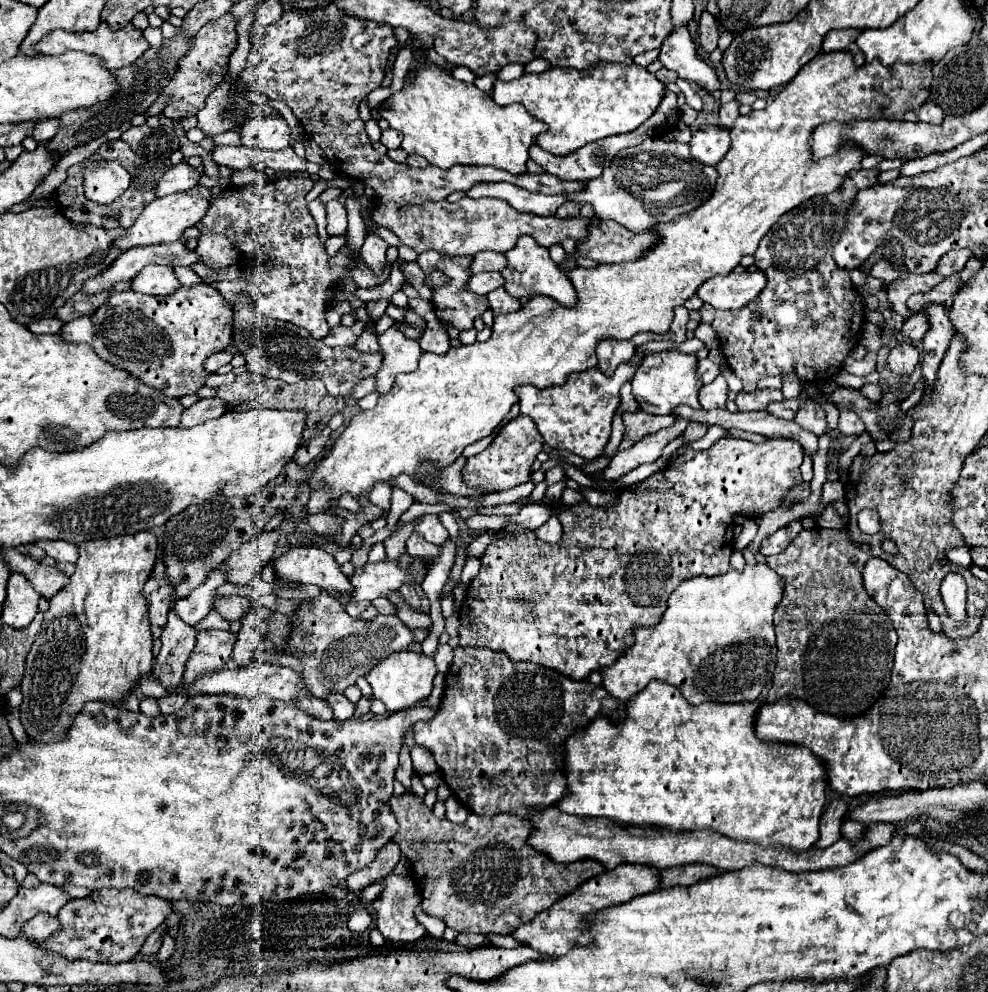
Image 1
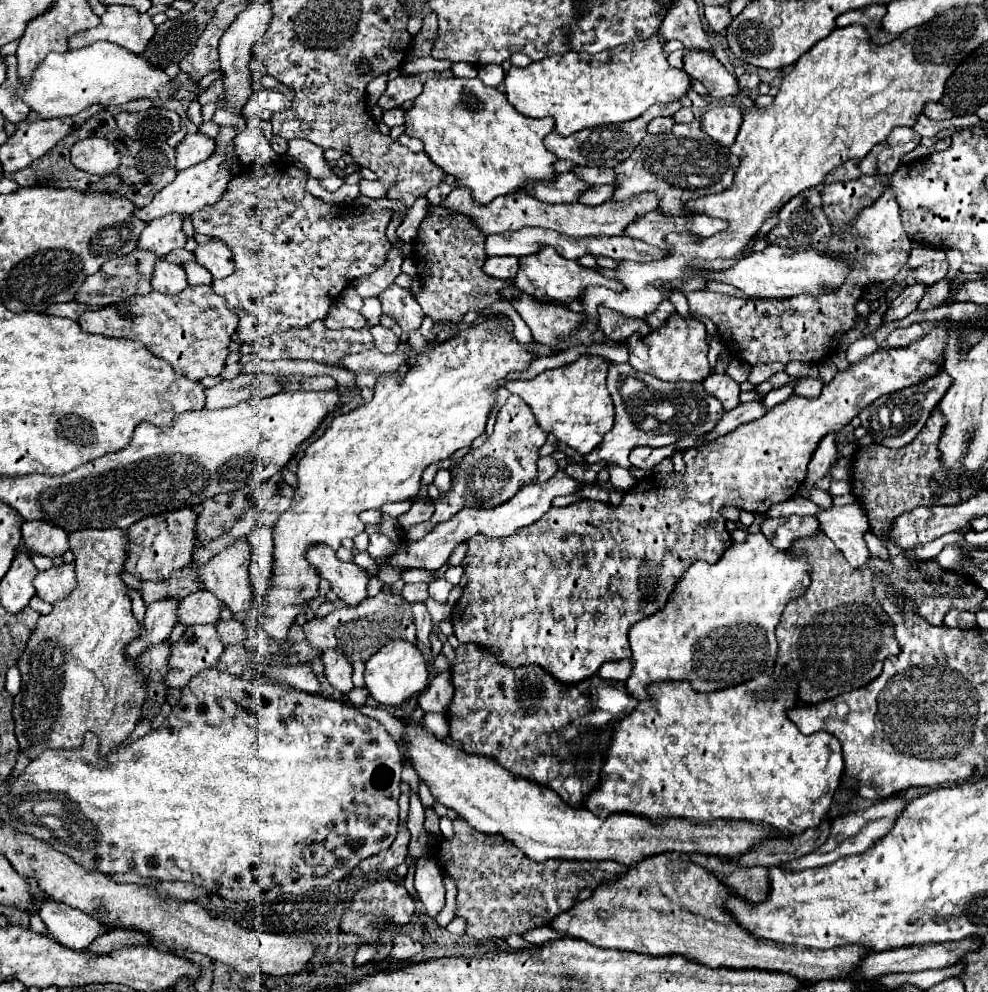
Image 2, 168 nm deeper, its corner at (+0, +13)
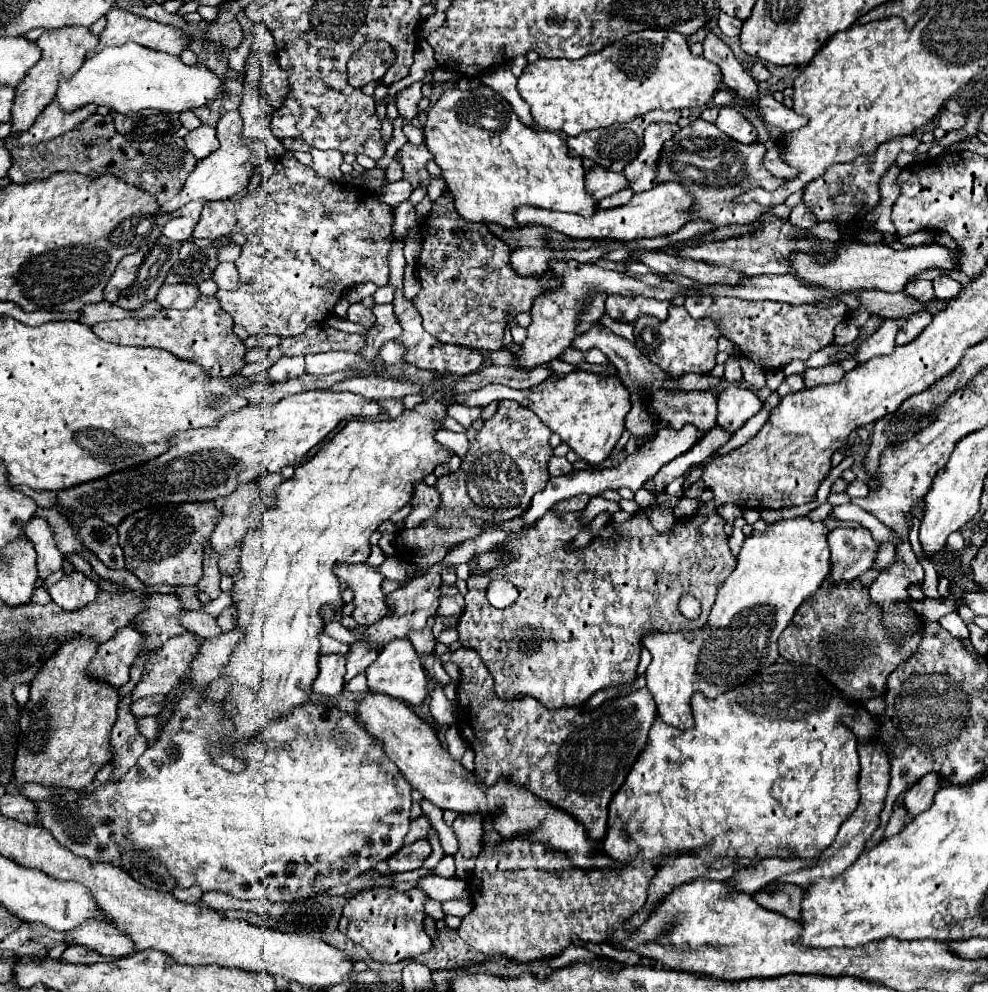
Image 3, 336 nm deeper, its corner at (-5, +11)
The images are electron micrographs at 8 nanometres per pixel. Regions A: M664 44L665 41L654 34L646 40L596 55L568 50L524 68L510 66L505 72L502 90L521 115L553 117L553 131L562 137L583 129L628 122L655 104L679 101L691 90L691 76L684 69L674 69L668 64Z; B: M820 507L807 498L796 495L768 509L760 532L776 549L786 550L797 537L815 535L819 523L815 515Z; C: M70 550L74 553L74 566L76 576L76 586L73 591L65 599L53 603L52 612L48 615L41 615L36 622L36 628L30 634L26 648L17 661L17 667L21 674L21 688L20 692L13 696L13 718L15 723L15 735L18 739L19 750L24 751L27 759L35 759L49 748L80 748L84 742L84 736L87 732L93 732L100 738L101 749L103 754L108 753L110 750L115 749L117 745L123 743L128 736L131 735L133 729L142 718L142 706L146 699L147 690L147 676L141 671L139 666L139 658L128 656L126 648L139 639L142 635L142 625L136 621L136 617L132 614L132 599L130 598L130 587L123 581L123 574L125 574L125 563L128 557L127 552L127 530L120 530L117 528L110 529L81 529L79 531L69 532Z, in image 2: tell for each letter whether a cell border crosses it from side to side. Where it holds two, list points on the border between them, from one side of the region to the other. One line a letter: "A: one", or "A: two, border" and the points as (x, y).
A: one
B: two, border (766, 515), (778, 518), (793, 513), (802, 516), (812, 515), (814, 517)
C: one

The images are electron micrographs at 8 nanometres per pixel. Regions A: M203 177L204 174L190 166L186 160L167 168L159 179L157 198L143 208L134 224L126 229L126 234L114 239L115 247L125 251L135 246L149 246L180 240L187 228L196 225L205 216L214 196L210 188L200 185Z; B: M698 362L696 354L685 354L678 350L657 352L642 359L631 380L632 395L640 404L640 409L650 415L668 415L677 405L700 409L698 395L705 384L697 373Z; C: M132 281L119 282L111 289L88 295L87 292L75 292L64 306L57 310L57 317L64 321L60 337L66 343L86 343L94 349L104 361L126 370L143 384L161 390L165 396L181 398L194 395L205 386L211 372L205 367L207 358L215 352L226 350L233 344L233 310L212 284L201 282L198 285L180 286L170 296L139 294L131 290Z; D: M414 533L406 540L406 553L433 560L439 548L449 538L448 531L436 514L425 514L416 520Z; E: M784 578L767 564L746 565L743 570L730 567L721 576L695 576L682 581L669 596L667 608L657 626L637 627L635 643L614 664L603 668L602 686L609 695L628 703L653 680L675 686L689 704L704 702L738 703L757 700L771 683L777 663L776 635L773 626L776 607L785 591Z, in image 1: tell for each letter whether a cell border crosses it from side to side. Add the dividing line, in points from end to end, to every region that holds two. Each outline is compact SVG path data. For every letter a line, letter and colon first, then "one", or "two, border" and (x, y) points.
A: two, border (199, 181), (192, 187), (181, 191), (174, 191), (157, 198)
B: one
C: two, border (130, 289), (116, 292), (93, 313), (76, 317), (64, 323)
D: two, border (414, 532), (427, 541), (439, 547)
E: one

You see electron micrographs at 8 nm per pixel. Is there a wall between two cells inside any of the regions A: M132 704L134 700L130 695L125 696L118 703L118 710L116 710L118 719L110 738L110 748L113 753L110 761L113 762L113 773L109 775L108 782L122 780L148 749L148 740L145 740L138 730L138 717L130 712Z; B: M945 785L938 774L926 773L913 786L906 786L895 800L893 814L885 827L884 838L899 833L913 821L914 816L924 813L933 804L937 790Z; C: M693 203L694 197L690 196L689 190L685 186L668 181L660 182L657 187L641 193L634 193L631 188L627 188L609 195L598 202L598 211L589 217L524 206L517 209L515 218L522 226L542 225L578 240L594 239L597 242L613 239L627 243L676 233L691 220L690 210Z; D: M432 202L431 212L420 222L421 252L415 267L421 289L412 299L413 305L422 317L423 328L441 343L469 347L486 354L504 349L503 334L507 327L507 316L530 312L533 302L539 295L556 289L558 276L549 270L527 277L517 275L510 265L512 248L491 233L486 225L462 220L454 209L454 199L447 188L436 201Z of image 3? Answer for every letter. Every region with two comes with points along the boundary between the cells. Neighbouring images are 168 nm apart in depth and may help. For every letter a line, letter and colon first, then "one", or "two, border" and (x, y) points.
A: one
B: two, border (910, 786), (902, 799), (902, 806), (913, 816)
C: two, border (634, 193), (627, 202), (620, 206), (598, 210)
D: one

